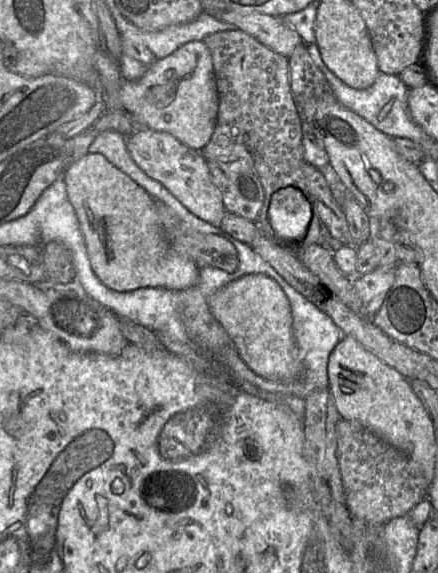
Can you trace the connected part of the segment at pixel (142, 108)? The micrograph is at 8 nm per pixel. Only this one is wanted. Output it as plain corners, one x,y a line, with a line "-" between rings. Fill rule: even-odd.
204,41
188,42
172,54
156,59
138,80
124,80
121,102
140,127
169,133
184,145
200,151
212,136
218,112
213,60

